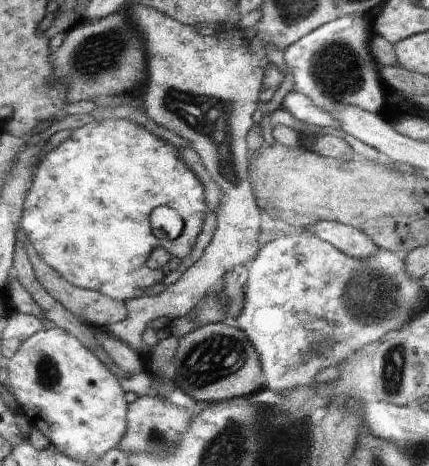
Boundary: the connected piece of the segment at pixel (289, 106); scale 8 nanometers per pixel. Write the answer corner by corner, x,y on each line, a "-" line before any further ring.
290,91
283,98
281,105
284,110
302,122
321,127
339,127
339,124
336,124
338,122
333,120
328,112
316,108
309,101
310,98
306,98
306,96
298,94
298,92

